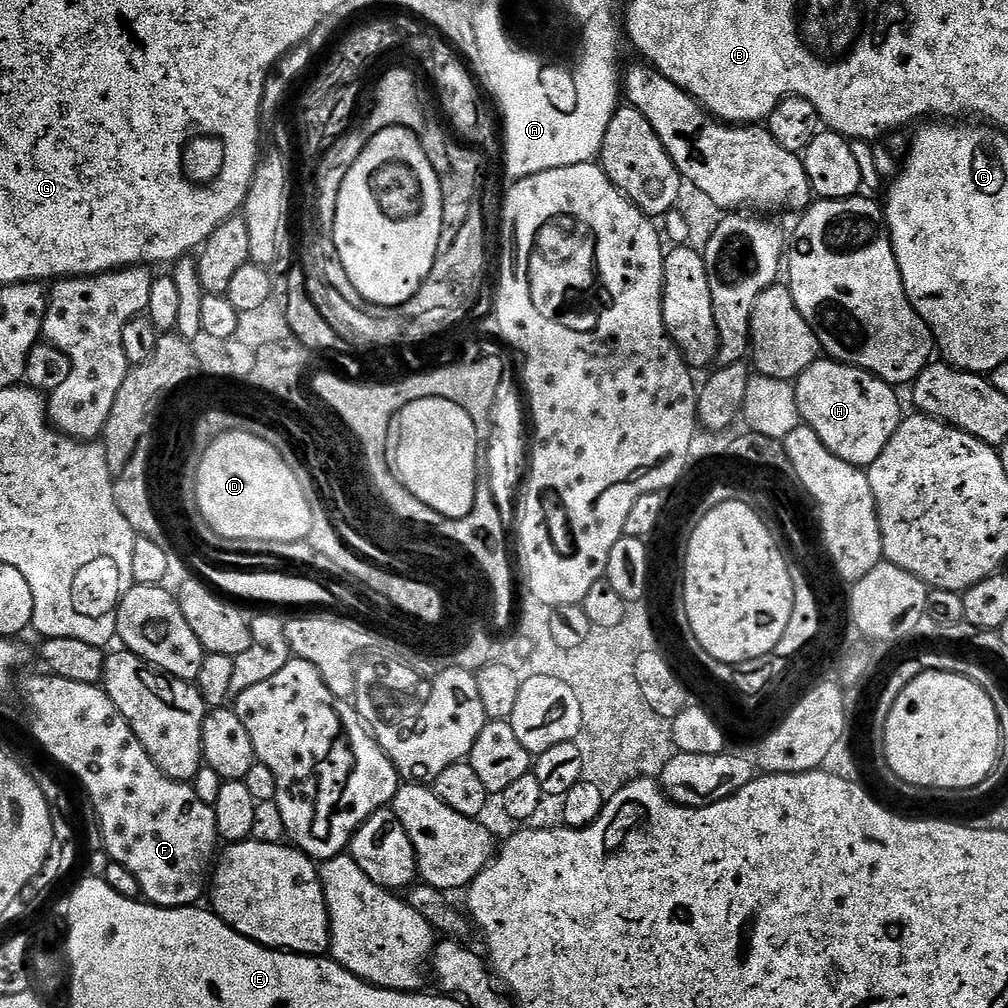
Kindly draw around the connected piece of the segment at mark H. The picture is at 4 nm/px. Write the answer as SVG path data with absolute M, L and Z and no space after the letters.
M818 358L794 381L801 421L822 438L822 442L842 462L868 469L886 442L894 438L902 419L897 389L861 368L852 368L831 358Z

